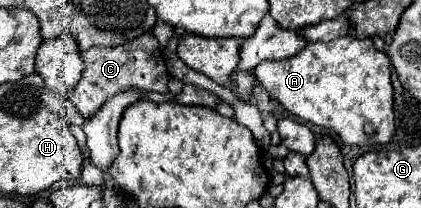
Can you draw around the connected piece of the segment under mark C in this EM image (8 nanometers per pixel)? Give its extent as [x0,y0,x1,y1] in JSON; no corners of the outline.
[71,33,167,119]

